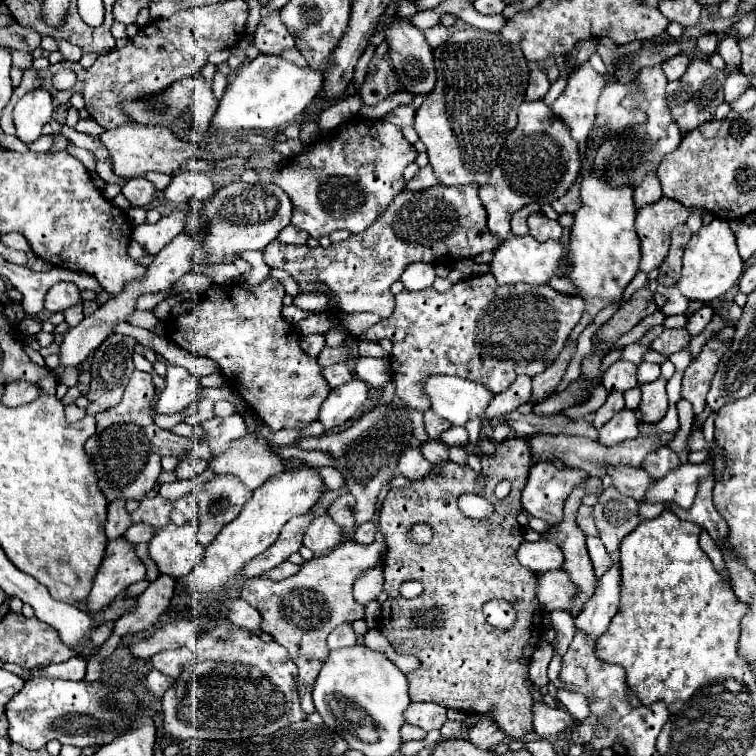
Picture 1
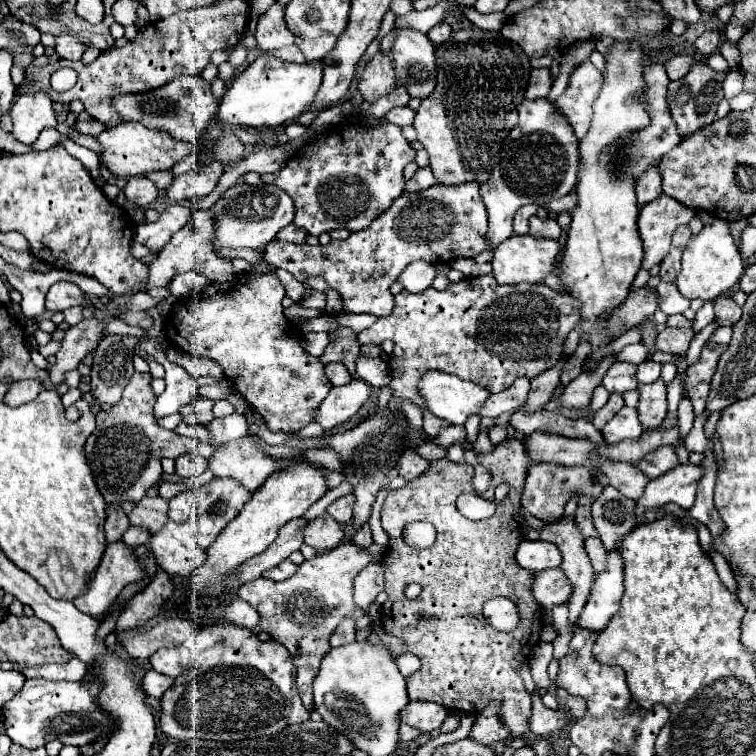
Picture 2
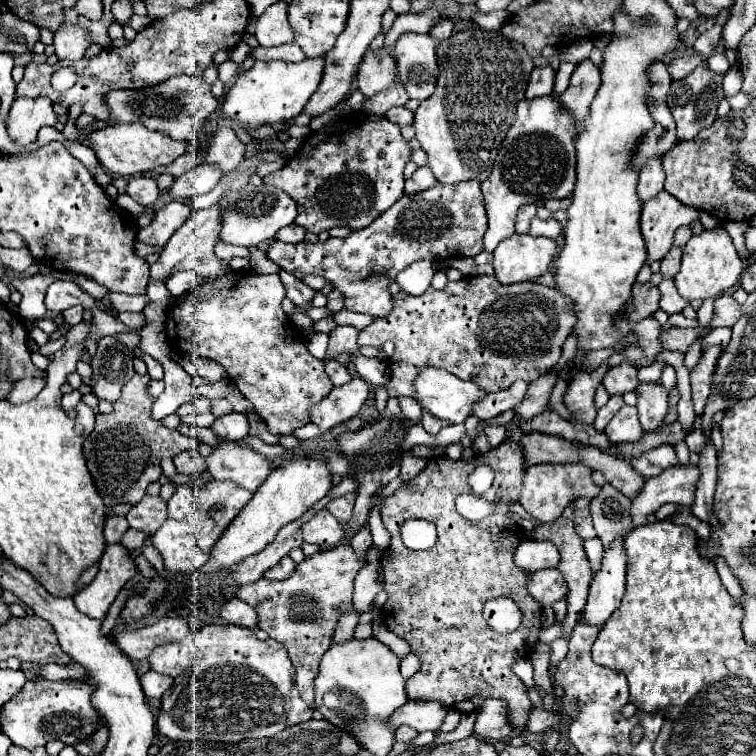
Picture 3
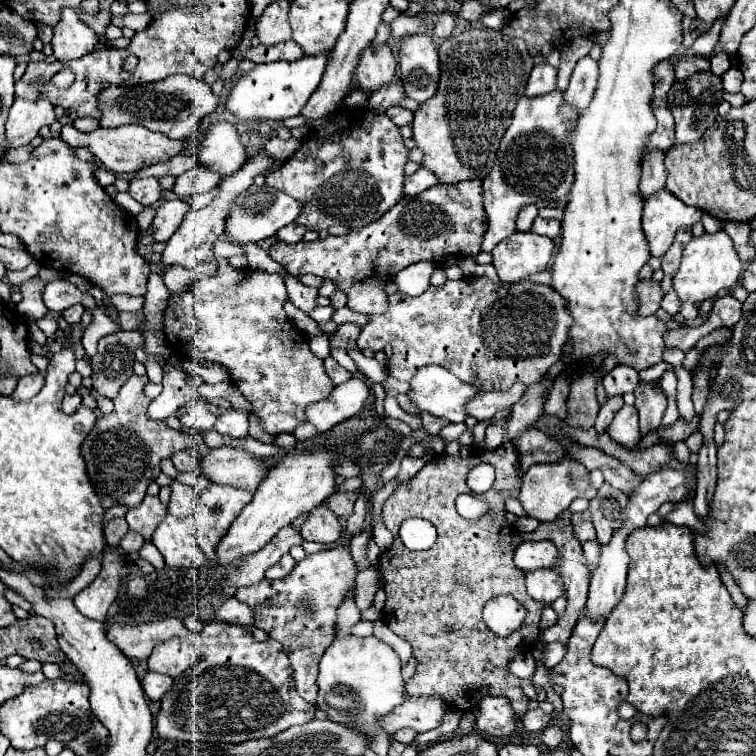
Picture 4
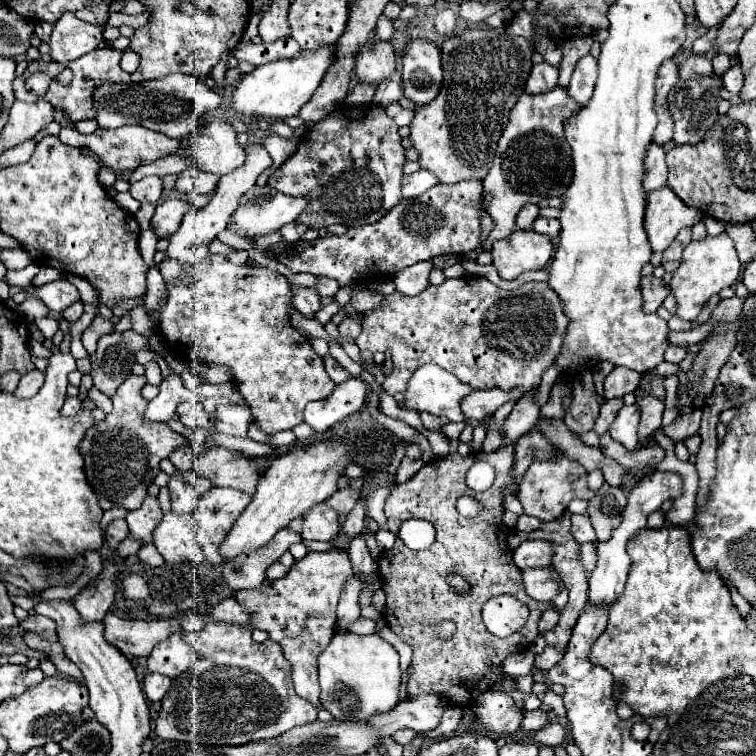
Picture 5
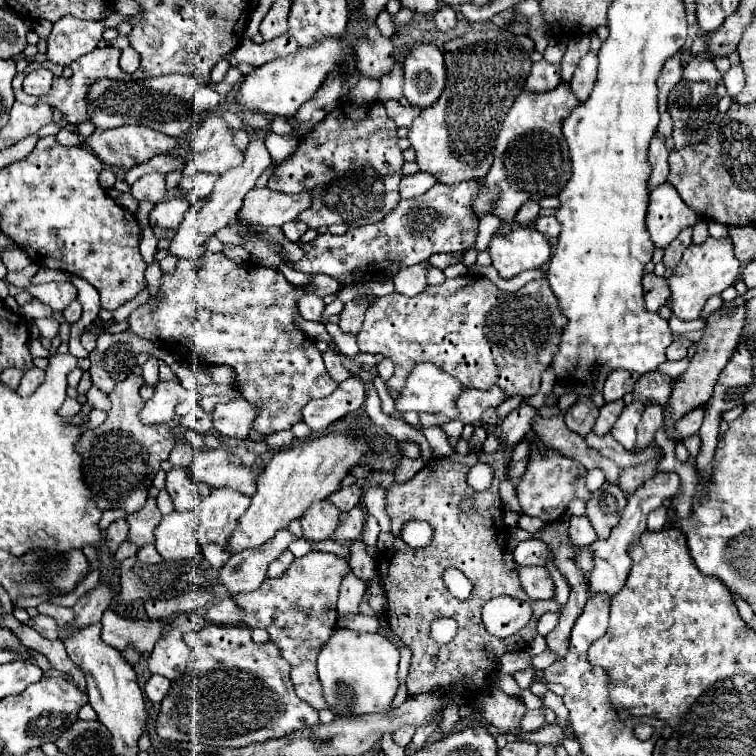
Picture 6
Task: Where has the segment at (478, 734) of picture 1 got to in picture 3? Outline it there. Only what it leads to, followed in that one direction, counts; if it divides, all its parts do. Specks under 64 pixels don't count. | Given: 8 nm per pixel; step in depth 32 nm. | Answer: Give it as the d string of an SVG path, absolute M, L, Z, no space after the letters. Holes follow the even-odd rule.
M488 698L476 710L474 734L486 742L510 738L514 732L512 722L508 718L508 704L502 698Z

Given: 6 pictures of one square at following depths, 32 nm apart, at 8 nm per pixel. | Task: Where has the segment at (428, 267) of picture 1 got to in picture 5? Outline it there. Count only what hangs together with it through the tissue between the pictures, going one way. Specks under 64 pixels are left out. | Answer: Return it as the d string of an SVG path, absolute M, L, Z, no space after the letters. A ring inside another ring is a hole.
M418 262L414 266L408 266L400 272L394 274L394 284L396 290L404 296L416 296L420 292L424 292L424 288L428 288L428 274L434 266L430 262Z

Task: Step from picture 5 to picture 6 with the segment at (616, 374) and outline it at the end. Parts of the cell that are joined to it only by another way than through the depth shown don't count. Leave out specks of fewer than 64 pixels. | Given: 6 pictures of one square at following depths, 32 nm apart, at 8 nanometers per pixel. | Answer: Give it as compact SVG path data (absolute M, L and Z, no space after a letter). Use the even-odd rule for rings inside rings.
M626 370L610 372L608 378L606 378L606 384L604 384L604 390L602 390L604 392L604 400L606 402L620 400L624 394L632 392L634 382L636 382L636 376L632 372L626 372Z

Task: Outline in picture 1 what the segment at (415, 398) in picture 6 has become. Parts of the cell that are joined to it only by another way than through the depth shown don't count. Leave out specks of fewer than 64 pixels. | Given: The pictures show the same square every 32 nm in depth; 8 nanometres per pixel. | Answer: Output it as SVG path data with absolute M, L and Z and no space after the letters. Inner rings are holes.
M428 376L424 380L424 394L430 400L430 408L440 418L448 420L454 426L464 426L470 418L482 416L484 408L488 406L488 400L492 398L492 392L484 388L482 384L476 384L472 380L456 378L456 376Z

